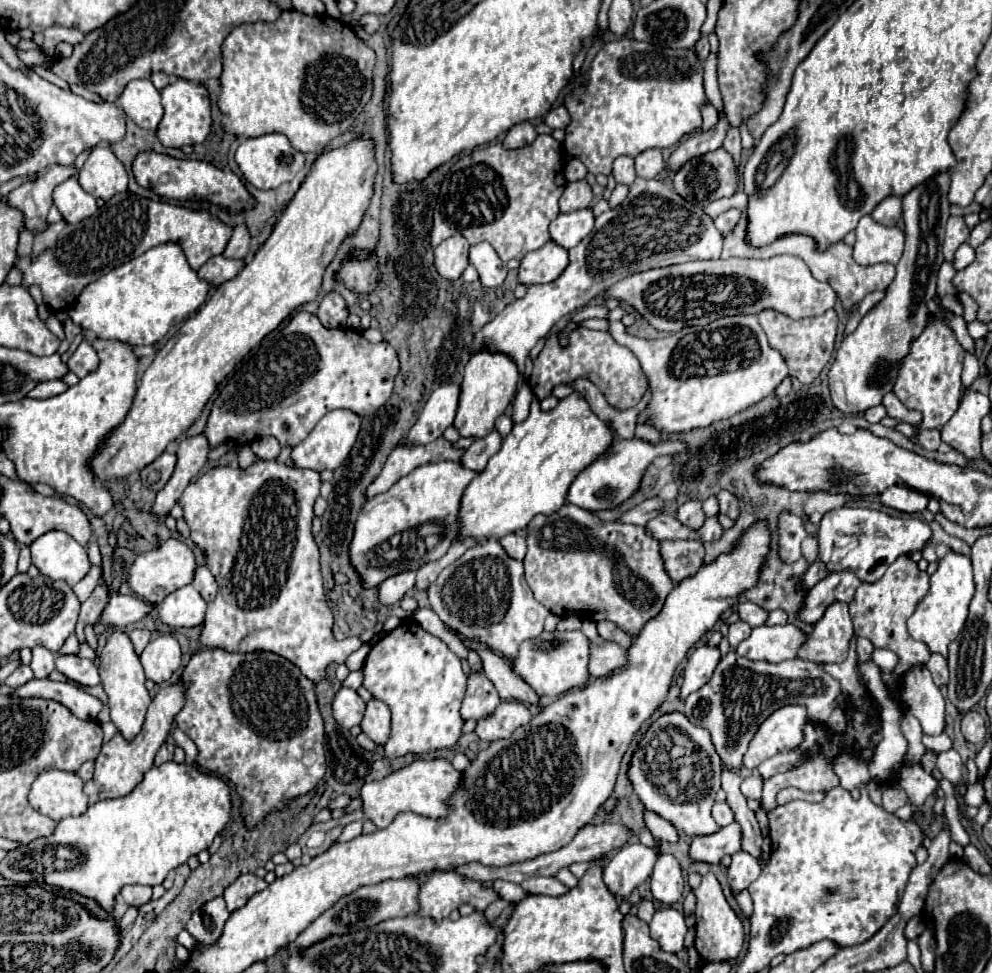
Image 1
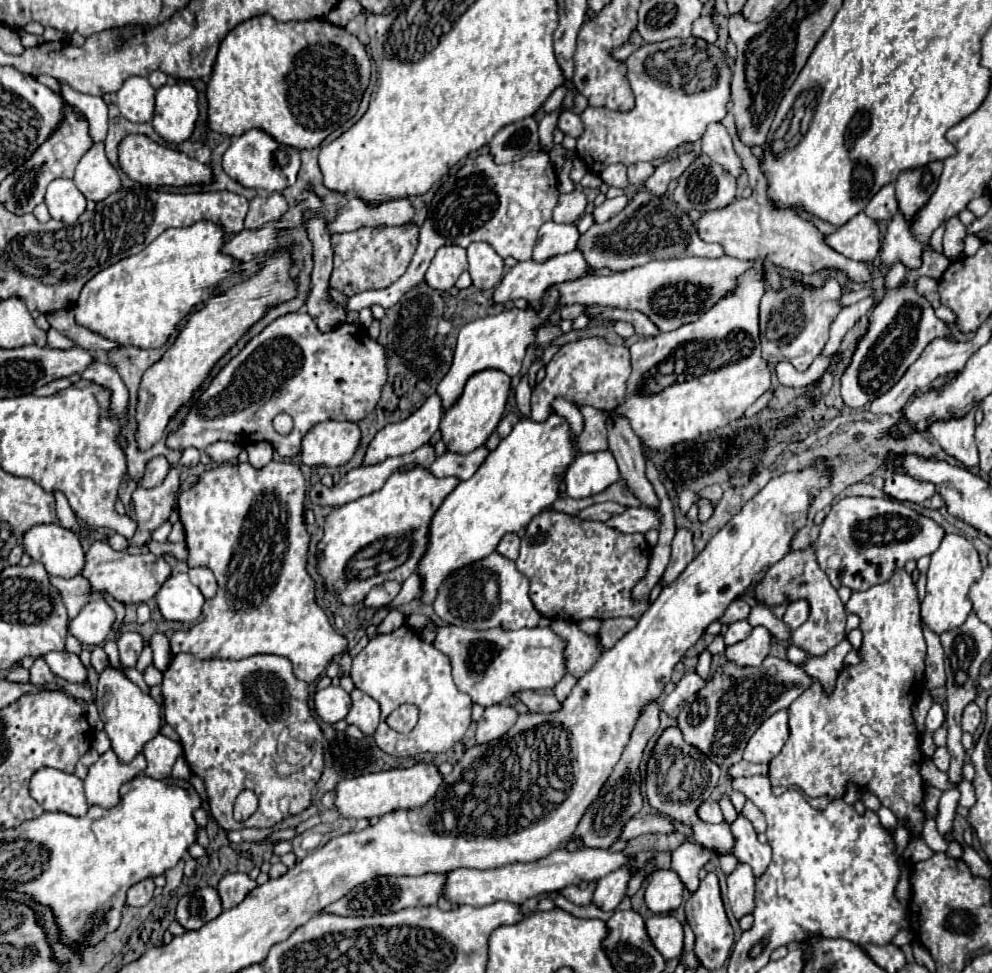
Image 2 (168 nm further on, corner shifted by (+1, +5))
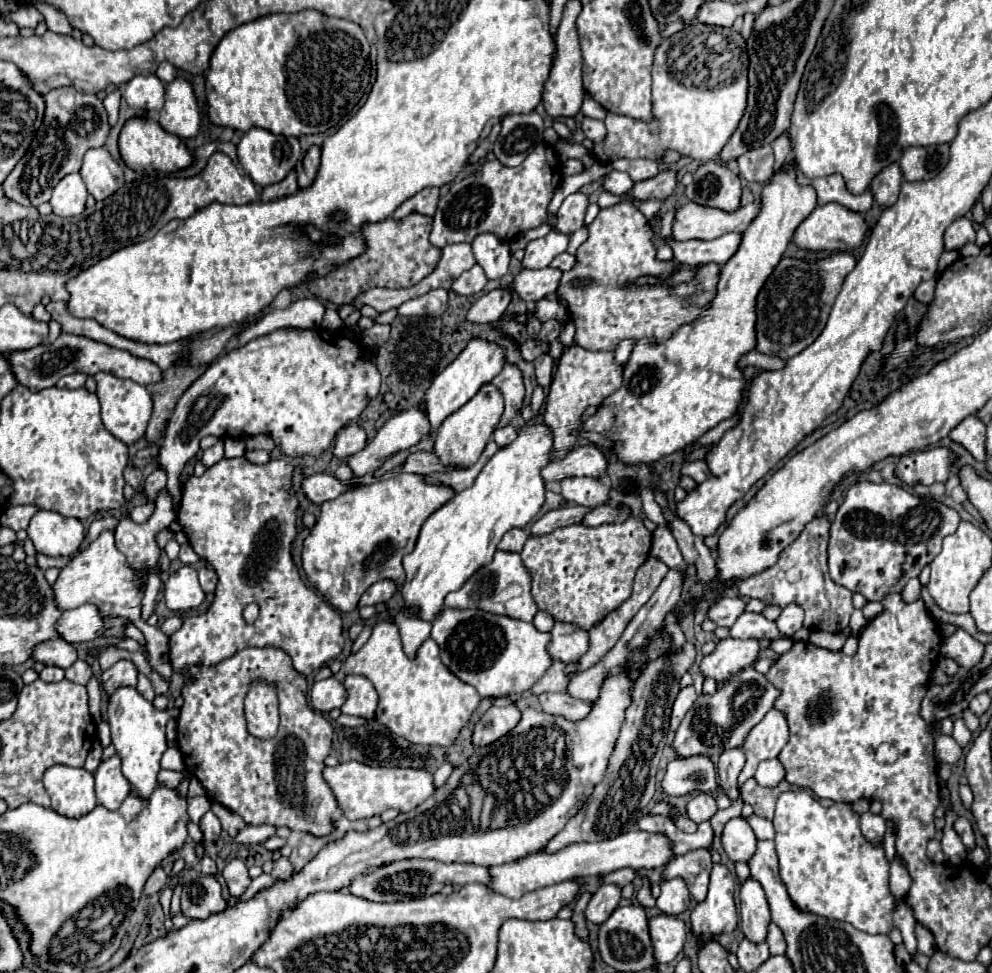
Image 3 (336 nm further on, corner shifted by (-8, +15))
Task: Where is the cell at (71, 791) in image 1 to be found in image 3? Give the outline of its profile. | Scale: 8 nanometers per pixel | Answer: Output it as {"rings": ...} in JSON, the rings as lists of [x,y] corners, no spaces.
{"rings":[[[51,766],[43,776],[51,798],[51,810],[67,818],[79,818],[97,806],[93,774],[83,768]]]}

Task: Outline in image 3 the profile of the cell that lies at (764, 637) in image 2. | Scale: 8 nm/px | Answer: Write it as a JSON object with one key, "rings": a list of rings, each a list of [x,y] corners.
{"rings":[[[719,640],[715,650],[707,654],[699,670],[703,678],[711,678],[715,682],[725,682],[739,670],[751,666],[757,660],[759,642],[757,640]]]}

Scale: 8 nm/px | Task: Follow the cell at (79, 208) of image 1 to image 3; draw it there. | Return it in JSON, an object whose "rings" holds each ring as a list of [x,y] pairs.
{"rings":[[[75,172],[75,174],[67,174],[53,188],[53,196],[51,196],[49,204],[51,204],[55,216],[71,218],[71,216],[79,216],[83,212],[87,196],[89,196],[87,188],[85,188],[81,176]]]}

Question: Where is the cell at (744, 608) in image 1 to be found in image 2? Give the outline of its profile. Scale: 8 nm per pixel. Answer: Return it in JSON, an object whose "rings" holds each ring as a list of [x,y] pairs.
{"rings":[[[734,600],[728,610],[724,612],[724,616],[720,618],[722,624],[732,624],[736,620],[746,620],[750,616],[750,604],[744,600]]]}

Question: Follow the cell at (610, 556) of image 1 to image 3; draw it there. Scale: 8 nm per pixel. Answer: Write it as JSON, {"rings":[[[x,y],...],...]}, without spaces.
{"rings":[[[629,516],[621,524],[601,524],[587,528],[581,524],[557,528],[555,532],[541,536],[539,540],[529,538],[521,550],[521,560],[531,574],[531,596],[539,610],[551,614],[555,622],[569,622],[589,632],[609,612],[617,610],[629,596],[637,568],[647,560],[651,550],[651,532],[643,526],[641,518]]]}

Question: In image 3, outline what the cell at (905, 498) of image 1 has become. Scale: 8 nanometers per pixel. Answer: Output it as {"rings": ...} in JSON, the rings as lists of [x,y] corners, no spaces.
{"rings":[[[945,446],[911,452],[899,458],[895,474],[909,486],[913,484],[931,486],[933,482],[947,482],[953,460],[957,460],[957,454]]]}

